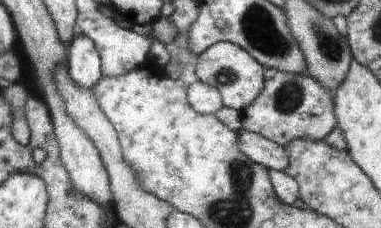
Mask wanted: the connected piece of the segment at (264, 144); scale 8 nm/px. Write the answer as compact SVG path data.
M241 128L238 132L238 144L248 158L260 166L265 166L269 171L283 171L289 166L285 148L257 132Z

